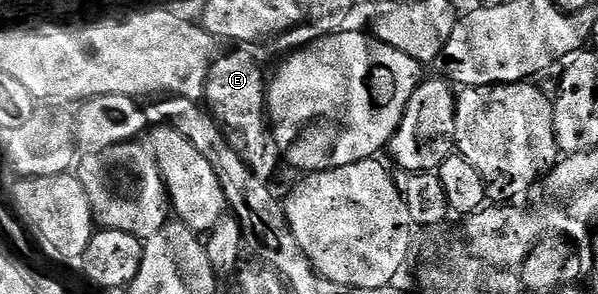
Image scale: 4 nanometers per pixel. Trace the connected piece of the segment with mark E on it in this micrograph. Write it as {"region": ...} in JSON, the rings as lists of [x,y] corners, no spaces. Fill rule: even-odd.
{"region":[[[230,49],[227,55],[219,54],[210,66],[204,106],[210,112],[218,127],[226,134],[228,145],[240,153],[240,161],[256,173],[256,177],[270,181],[278,171],[282,155],[274,140],[273,130],[268,129],[266,113],[267,76],[262,76],[262,67],[249,55],[246,49]]]}

